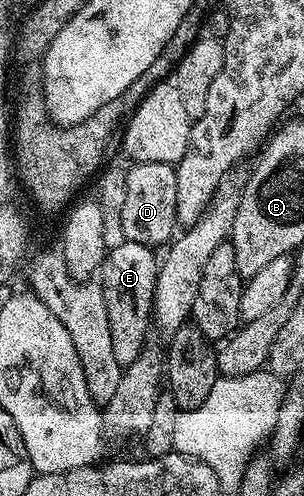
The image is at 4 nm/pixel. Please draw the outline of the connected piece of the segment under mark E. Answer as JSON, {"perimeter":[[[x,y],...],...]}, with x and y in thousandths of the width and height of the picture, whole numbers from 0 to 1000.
{"perimeter":[[[411,484],[395,496],[352,506],[329,542],[342,609],[355,617],[355,657],[368,657],[368,708],[405,744],[461,722],[461,706],[487,690],[480,667],[493,657],[500,661],[507,587],[526,538],[523,518],[507,518],[507,508],[510,502],[490,492]]]}

